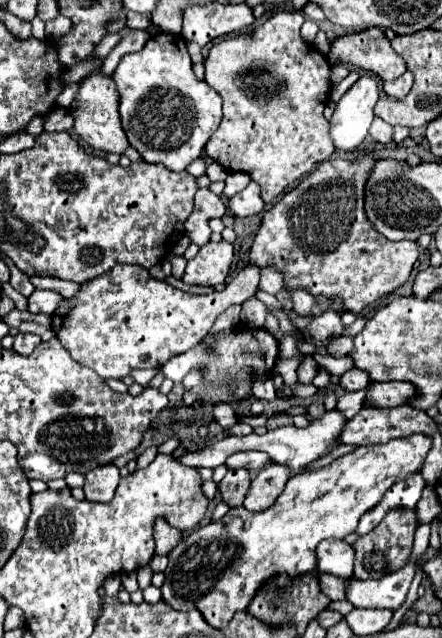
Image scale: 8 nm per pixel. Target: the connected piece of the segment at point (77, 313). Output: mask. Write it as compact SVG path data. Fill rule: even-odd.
M117 264L113 266L113 270L85 282L77 296L65 300L61 310L53 314L51 328L55 330L61 344L81 366L95 370L101 378L121 380L133 368L161 368L171 356L183 354L189 348L193 348L209 334L215 318L223 310L227 310L233 304L243 304L245 300L249 300L255 294L257 286L259 286L259 268L253 264L247 264L237 276L233 276L225 286L225 290L211 292L207 296L187 294L165 280L155 280L141 266Z

